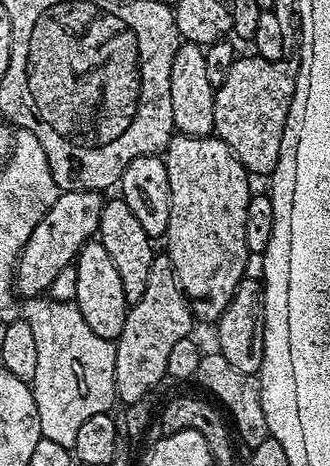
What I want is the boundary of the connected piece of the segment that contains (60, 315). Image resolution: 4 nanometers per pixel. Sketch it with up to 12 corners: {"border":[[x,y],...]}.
{"border":[[29,297],[41,437],[71,449],[117,399],[117,348]]}

